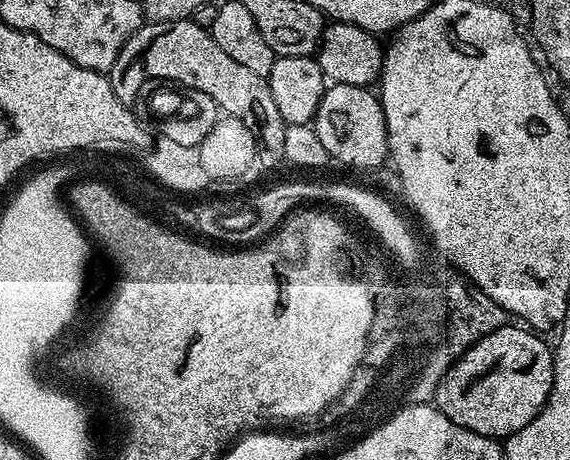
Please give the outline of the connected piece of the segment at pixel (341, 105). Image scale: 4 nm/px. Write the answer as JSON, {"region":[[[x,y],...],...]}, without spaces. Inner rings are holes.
{"region":[[[331,84],[320,99],[314,126],[318,141],[335,162],[337,159],[348,167],[376,167],[389,158],[386,117],[379,98],[369,88]]]}

